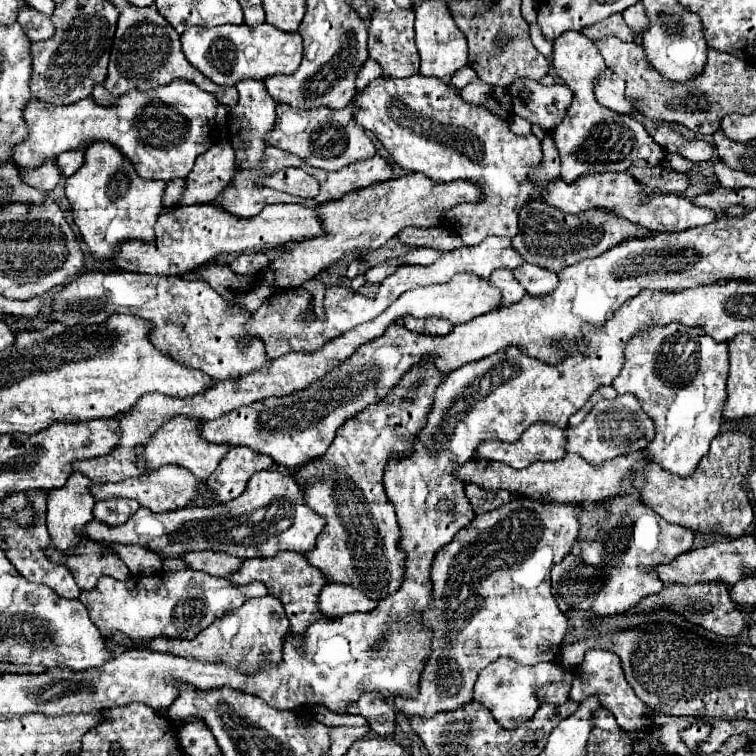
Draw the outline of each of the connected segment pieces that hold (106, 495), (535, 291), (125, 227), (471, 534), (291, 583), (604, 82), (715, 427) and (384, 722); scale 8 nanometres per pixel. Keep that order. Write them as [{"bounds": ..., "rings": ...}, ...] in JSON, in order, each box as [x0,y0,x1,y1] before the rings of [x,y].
[{"bounds":[88,465,200,513],"rings":[[[166,465],[160,469],[148,471],[140,477],[130,477],[130,479],[124,479],[118,483],[106,483],[106,485],[92,483],[88,487],[88,491],[96,501],[106,501],[106,499],[114,499],[114,497],[128,497],[128,499],[136,499],[142,507],[148,507],[154,513],[162,513],[162,511],[174,511],[174,509],[186,507],[192,501],[198,487],[200,487],[200,481],[194,479],[194,475],[190,471],[186,471],[178,465]]]},{"bounds":[514,263,558,296],"rings":[[[524,263],[522,267],[514,269],[514,277],[522,283],[522,287],[532,296],[548,294],[558,285],[556,273],[542,269],[534,263]]]},{"bounds":[66,143,166,261],"rings":[[[94,143],[90,149],[86,149],[86,161],[80,167],[80,171],[76,171],[76,175],[66,179],[66,197],[72,205],[72,213],[74,213],[74,223],[80,229],[80,235],[84,239],[84,243],[88,245],[90,253],[98,259],[98,261],[112,261],[116,257],[116,251],[122,243],[126,241],[142,241],[142,243],[154,243],[154,225],[164,209],[164,191],[166,191],[166,183],[162,181],[146,181],[142,179],[132,163],[120,155],[116,151],[114,145],[110,143]]]},{"bounds":[396,497,582,717],"rings":[[[518,497],[494,511],[488,511],[484,515],[476,515],[476,519],[466,527],[462,529],[454,539],[452,543],[444,545],[438,553],[436,553],[436,559],[432,563],[432,585],[434,585],[434,603],[430,609],[426,609],[424,613],[424,619],[426,619],[426,625],[432,627],[434,631],[434,639],[432,639],[432,657],[428,659],[424,671],[422,671],[422,677],[420,677],[420,695],[416,699],[404,699],[404,697],[396,697],[396,709],[400,709],[406,717],[434,717],[436,713],[444,713],[444,711],[454,711],[458,707],[464,707],[466,703],[472,703],[472,687],[474,687],[474,681],[478,677],[478,673],[494,659],[498,657],[510,657],[518,663],[526,663],[526,665],[536,665],[538,661],[554,661],[558,651],[560,651],[560,643],[564,639],[564,633],[566,633],[566,615],[558,609],[554,597],[552,597],[552,591],[550,591],[550,569],[554,565],[554,551],[572,551],[574,543],[576,543],[576,537],[578,537],[578,531],[580,531],[580,511],[582,511],[582,505],[580,503],[542,503],[542,501],[532,501],[532,499],[526,499],[526,497]]]},{"bounds":[230,551,326,635],"rings":[[[282,551],[282,555],[274,555],[274,559],[246,559],[244,565],[230,579],[236,585],[247,585],[252,581],[262,581],[268,587],[268,593],[282,601],[292,633],[302,635],[302,631],[306,631],[308,623],[314,623],[316,619],[322,617],[320,609],[316,605],[316,599],[318,599],[320,589],[326,585],[326,577],[316,567],[308,565],[304,555],[298,555],[298,553],[292,553],[292,551]]]},{"bounds":[594,69,636,115],"rings":[[[606,69],[594,87],[594,95],[600,105],[604,105],[616,113],[632,115],[636,111],[636,107],[634,107],[634,103],[630,103],[630,99],[626,99],[624,89],[626,89],[624,79],[620,79],[616,73]]]},{"bounds":[612,323,728,477],"rings":[[[680,323],[670,325],[650,325],[636,333],[624,349],[626,363],[620,375],[614,379],[612,387],[624,395],[632,393],[642,411],[654,421],[656,435],[654,439],[642,449],[646,461],[658,463],[664,471],[674,473],[678,477],[690,477],[698,461],[708,453],[710,441],[718,435],[722,423],[722,405],[726,399],[726,377],[728,377],[728,345],[714,341],[702,329],[690,329]]]},{"bounds":[348,695,394,737],"rings":[[[364,695],[358,703],[348,707],[348,713],[364,715],[370,727],[382,737],[394,733],[394,709],[380,695]]]}]

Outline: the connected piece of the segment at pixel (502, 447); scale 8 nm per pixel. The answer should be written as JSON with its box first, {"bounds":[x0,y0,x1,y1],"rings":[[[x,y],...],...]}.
{"bounds":[476,423,566,469],"rings":[[[536,423],[514,443],[486,441],[476,449],[476,457],[500,461],[514,469],[524,469],[536,461],[558,461],[566,455],[566,427]]]}

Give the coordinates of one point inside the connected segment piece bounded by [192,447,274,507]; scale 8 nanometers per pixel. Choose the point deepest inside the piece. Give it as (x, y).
(228, 481)

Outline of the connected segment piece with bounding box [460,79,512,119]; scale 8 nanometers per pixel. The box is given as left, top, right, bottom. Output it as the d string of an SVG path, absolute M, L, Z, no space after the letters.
M482 79L470 81L464 89L460 89L460 97L466 103L482 105L490 113L494 113L500 119L512 117L512 101L508 95L508 89L504 87L490 87L488 83L482 83Z

